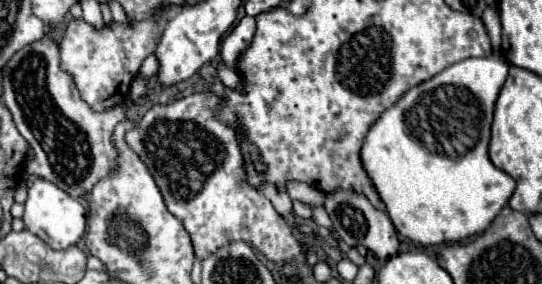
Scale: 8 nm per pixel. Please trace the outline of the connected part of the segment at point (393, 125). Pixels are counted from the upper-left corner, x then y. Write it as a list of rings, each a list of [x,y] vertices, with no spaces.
[[[497,52],[485,58],[465,58],[457,64],[451,64],[431,80],[421,82],[419,86],[405,92],[371,126],[361,148],[361,160],[387,206],[393,226],[405,238],[423,246],[459,242],[473,234],[485,232],[501,208],[509,204],[509,198],[515,190],[515,180],[503,170],[495,168],[487,154],[495,100],[501,86],[505,84],[507,66],[509,62],[505,56]]]

